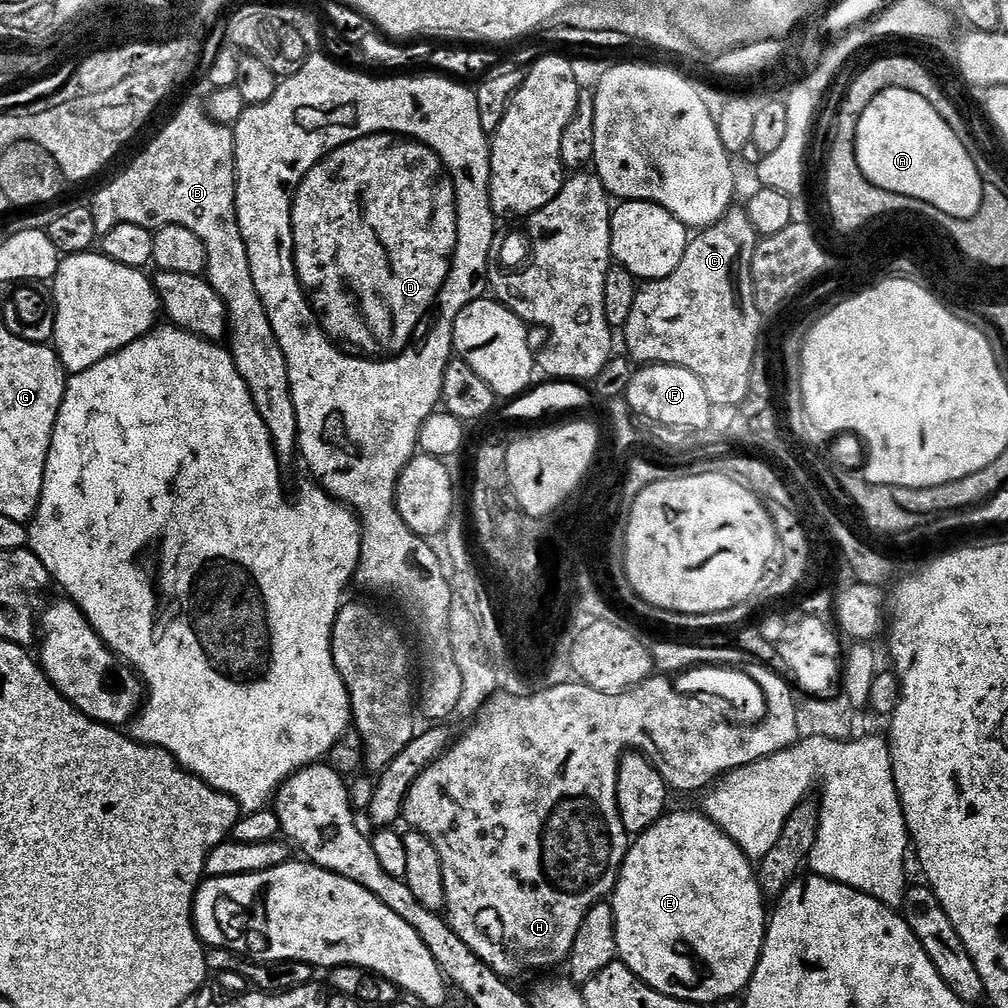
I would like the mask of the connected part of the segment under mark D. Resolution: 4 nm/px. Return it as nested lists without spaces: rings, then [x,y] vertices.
[[[377,134],[374,136],[363,136],[349,144],[343,144],[341,148],[333,150],[329,156],[323,156],[316,165],[302,178],[302,182],[296,188],[296,196],[292,199],[292,237],[294,238],[294,262],[296,263],[296,273],[300,279],[300,284],[304,287],[304,293],[307,294],[312,308],[316,311],[316,316],[320,320],[320,327],[325,329],[337,344],[347,346],[353,353],[363,354],[368,358],[387,358],[395,356],[404,351],[413,343],[412,335],[416,332],[416,327],[424,320],[424,315],[429,315],[430,309],[437,303],[442,286],[448,277],[448,271],[452,265],[452,256],[456,253],[456,243],[458,242],[458,218],[456,217],[456,191],[452,185],[452,177],[448,175],[448,170],[443,162],[436,157],[435,152],[431,152],[425,144],[418,144],[414,140],[407,139],[395,134]]]

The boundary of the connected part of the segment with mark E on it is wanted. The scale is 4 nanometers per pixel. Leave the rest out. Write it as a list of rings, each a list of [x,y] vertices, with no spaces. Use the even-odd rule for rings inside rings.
[[[669,811],[661,820],[654,822],[654,826],[639,833],[629,843],[628,853],[624,855],[610,903],[614,910],[614,934],[616,935],[616,954],[619,963],[625,964],[642,982],[646,982],[654,990],[658,990],[670,998],[685,1000],[694,1006],[700,1006],[700,1004],[714,1006],[720,1000],[731,996],[740,996],[752,981],[752,975],[758,966],[764,945],[766,931],[764,903],[766,903],[766,897],[760,890],[758,872],[753,861],[749,860],[746,853],[713,820],[709,820],[707,815],[697,812]]]

